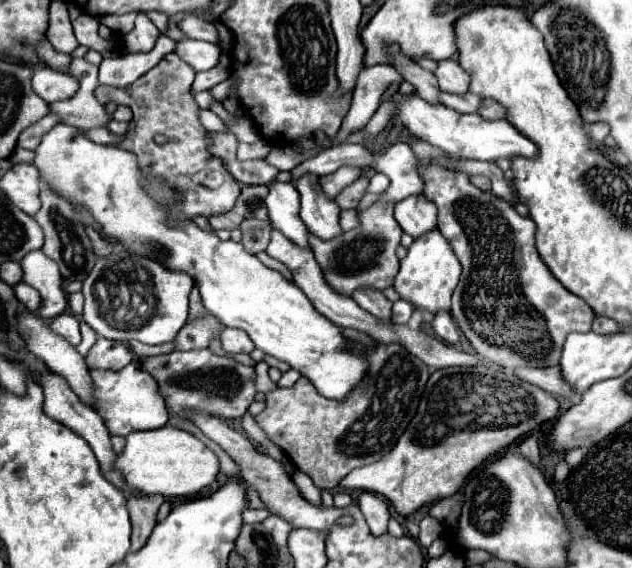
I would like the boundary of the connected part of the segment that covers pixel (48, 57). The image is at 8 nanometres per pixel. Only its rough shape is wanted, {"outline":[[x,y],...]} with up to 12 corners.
{"outline":[[48,40],[36,46],[46,66],[68,74],[72,58],[56,52]]}

